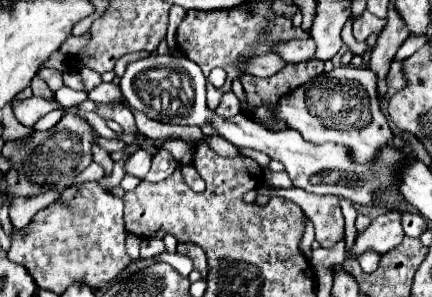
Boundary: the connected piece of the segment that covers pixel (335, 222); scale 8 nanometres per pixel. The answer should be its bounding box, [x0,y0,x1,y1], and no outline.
[258,188,344,248]

